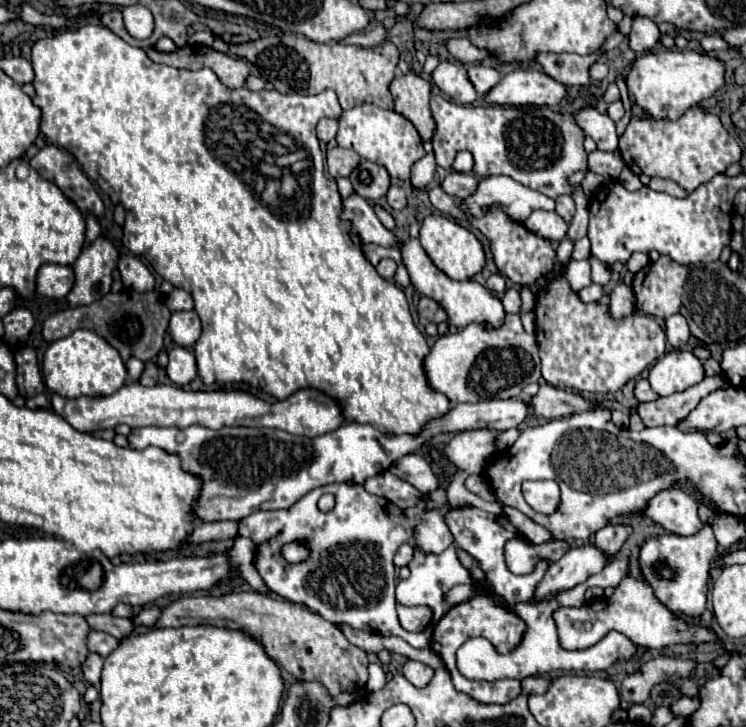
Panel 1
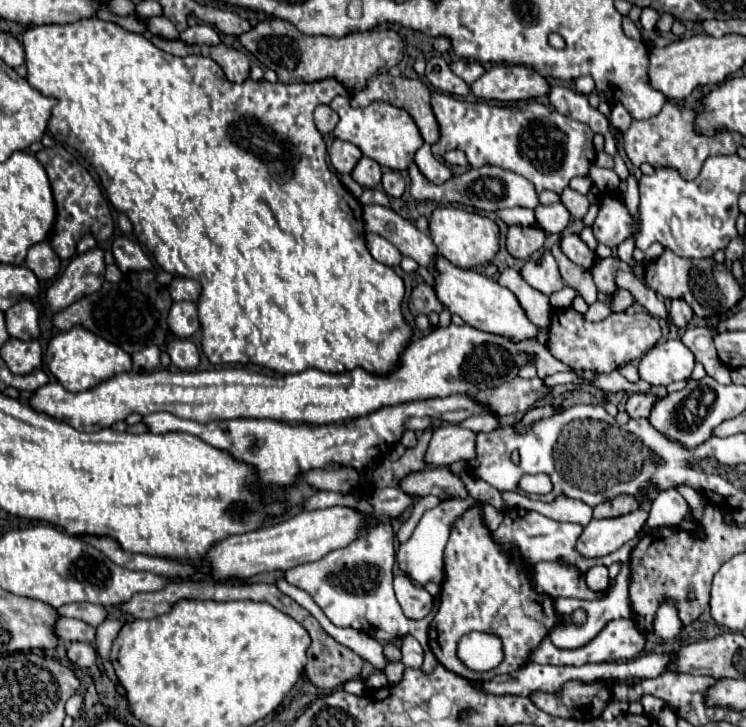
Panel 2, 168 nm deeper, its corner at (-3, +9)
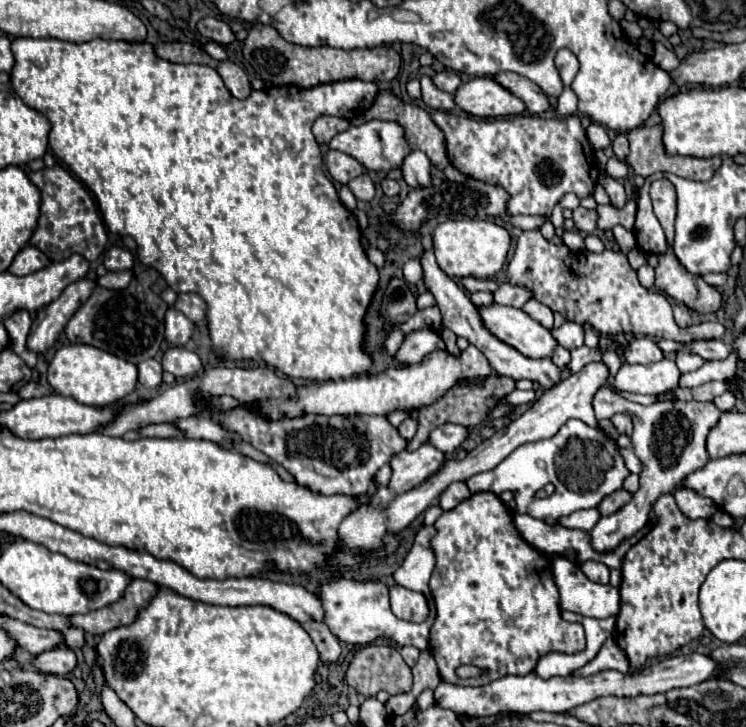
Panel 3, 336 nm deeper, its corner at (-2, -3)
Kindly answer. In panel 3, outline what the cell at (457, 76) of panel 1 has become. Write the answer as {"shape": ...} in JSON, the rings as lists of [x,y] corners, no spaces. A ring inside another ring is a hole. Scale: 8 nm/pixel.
{"shape":[[[423,76],[421,78],[421,88],[423,88],[423,102],[425,102],[425,106],[435,108],[435,110],[445,110],[445,112],[449,112],[449,110],[455,108],[453,96],[447,94],[447,92],[443,92],[443,90],[439,90],[439,88],[435,88],[433,82],[431,82],[431,78]]]}

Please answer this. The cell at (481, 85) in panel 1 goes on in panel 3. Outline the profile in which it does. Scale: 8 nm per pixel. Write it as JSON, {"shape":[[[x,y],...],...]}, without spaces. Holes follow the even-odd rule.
{"shape":[[[437,72],[437,74],[431,76],[431,80],[433,80],[433,84],[435,84],[439,90],[449,92],[449,94],[455,94],[455,90],[457,90],[459,84],[461,84],[461,80],[459,80],[459,76],[457,76],[455,72]]]}

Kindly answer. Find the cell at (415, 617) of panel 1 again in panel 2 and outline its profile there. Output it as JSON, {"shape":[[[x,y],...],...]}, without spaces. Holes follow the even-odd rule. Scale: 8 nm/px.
{"shape":[[[406,576],[394,578],[394,590],[396,590],[396,598],[402,606],[402,612],[408,618],[420,620],[432,610],[432,596],[422,588],[414,588]]]}

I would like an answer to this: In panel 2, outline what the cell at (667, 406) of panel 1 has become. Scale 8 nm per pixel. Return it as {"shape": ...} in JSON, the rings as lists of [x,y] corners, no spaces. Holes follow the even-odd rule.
{"shape":[[[636,392],[628,398],[626,402],[626,412],[632,418],[648,418],[648,412],[652,412],[652,404],[656,404],[656,400],[660,400],[660,396],[652,394],[652,392]]]}

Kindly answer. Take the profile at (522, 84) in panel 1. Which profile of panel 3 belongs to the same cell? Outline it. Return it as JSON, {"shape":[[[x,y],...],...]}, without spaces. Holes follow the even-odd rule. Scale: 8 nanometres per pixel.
{"shape":[[[473,78],[463,82],[453,96],[461,110],[479,118],[515,116],[525,112],[525,104],[519,98],[489,78]]]}

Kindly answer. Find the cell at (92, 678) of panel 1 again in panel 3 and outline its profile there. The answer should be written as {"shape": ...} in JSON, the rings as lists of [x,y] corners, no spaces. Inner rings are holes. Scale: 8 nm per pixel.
{"shape":[[[65,646],[65,648],[53,648],[47,652],[41,652],[37,656],[33,656],[31,664],[45,674],[57,674],[57,676],[65,676],[69,674],[75,666],[77,666],[77,658],[75,654]]]}

